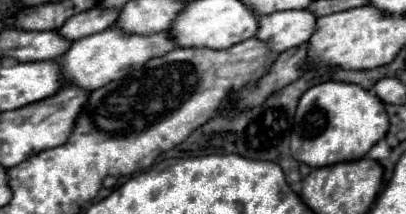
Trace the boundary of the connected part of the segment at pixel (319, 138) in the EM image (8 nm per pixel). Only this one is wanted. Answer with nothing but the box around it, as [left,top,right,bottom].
[290,83,390,167]

